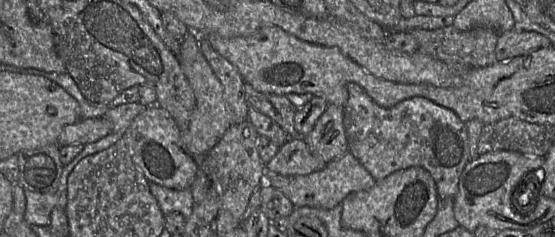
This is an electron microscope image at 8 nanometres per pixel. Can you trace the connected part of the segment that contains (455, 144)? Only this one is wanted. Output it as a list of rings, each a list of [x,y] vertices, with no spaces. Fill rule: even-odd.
[[[349,83],[347,91],[348,99],[343,107],[343,125],[348,152],[364,166],[374,180],[377,182],[395,171],[418,166],[430,173],[440,199],[453,199],[458,192],[460,175],[471,159],[466,124],[453,111],[423,97],[409,98],[391,108],[384,108],[375,103],[356,83]]]

